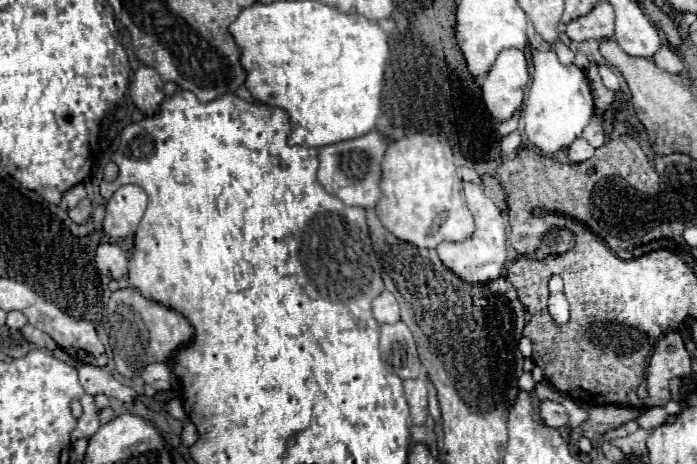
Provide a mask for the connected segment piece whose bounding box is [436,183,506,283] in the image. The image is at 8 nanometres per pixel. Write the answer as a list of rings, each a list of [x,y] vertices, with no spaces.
[[[464,183],[462,185],[462,197],[468,205],[468,209],[474,215],[474,223],[476,229],[472,233],[470,239],[452,243],[452,241],[444,241],[438,245],[438,255],[442,259],[442,263],[456,271],[456,275],[460,275],[462,279],[468,279],[468,283],[486,283],[488,279],[496,279],[502,275],[504,271],[504,263],[506,263],[506,223],[504,223],[504,215],[502,211],[492,203],[490,197],[484,195],[482,187],[478,187],[476,183]]]

